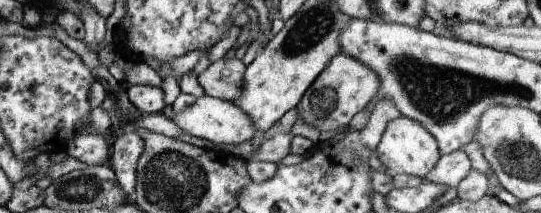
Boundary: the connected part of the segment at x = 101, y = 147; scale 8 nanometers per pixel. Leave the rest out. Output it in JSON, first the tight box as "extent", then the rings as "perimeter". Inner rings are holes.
{"extent":[66,133,111,167],"perimeter":[[[89,133],[76,136],[66,152],[67,155],[84,162],[87,167],[100,166],[109,159],[111,145],[102,135]]]}

